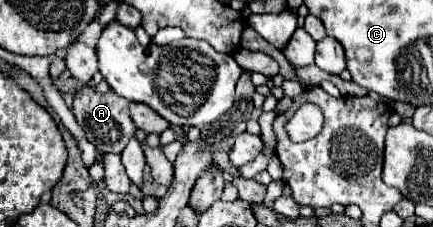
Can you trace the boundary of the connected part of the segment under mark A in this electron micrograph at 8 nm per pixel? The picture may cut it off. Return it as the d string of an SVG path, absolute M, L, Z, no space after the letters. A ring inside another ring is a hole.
M82 87L74 93L72 111L74 111L76 121L84 129L86 139L92 145L96 145L96 149L100 153L120 153L126 147L126 143L130 141L130 137L134 137L134 133L136 133L136 125L128 117L128 105L130 105L130 101L116 95L114 91L96 93L90 87Z

